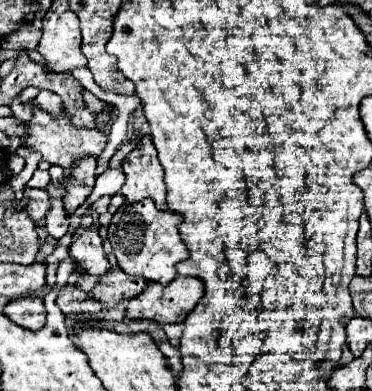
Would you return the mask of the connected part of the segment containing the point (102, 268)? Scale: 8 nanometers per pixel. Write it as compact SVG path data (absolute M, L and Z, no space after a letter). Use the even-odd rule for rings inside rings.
M98 225L92 227L78 227L76 235L70 245L70 257L84 267L86 273L102 277L106 275L112 265L102 249L102 239L98 235Z

